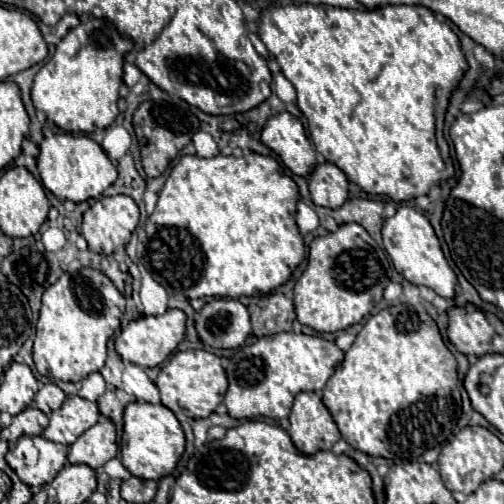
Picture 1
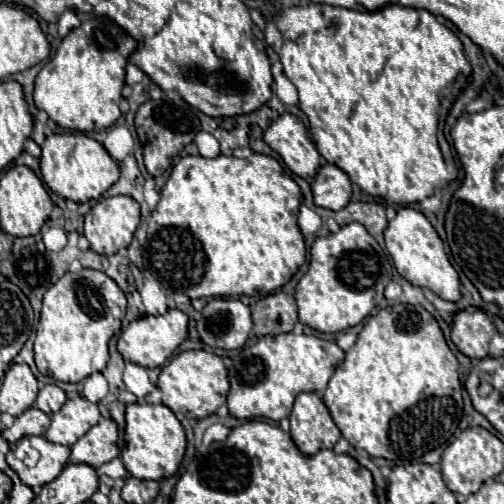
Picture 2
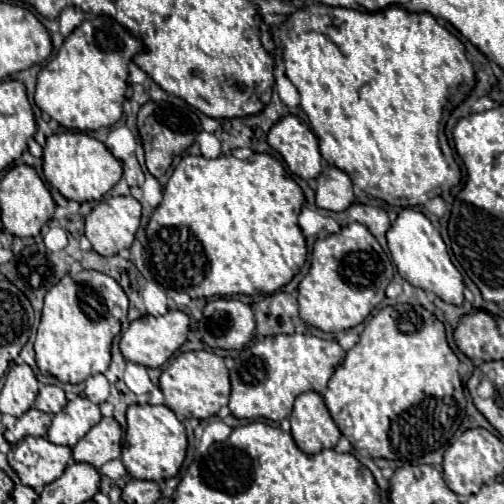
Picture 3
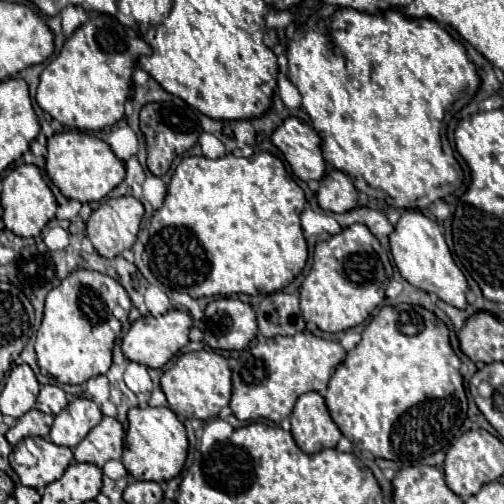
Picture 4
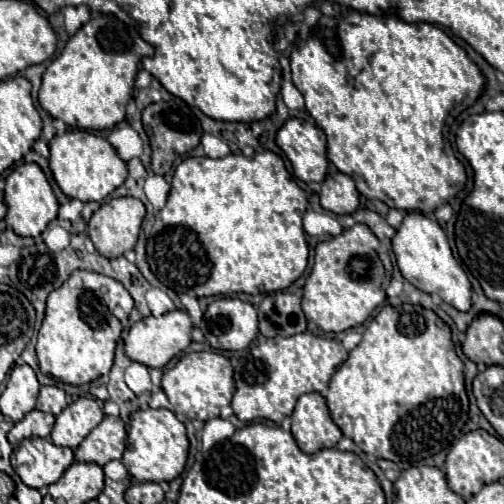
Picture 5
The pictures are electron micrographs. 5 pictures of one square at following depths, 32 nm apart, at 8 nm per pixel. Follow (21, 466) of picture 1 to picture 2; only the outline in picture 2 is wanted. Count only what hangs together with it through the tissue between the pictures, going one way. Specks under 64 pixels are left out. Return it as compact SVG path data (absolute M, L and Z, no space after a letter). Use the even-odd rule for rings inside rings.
M32 436L30 442L32 442L32 448L40 452L40 460L34 468L28 468L20 460L16 460L12 452L8 452L6 460L26 486L40 490L44 484L50 484L52 480L56 480L56 476L60 476L60 472L70 460L70 448L62 444L54 444L44 436Z

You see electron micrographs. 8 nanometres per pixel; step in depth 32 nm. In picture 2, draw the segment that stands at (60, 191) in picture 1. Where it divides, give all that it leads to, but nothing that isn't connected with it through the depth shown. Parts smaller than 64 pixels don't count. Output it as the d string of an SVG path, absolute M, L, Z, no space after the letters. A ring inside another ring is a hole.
M60 132L50 134L42 144L42 156L40 156L40 170L44 182L62 198L74 200L74 202L90 202L100 200L102 194L118 182L120 178L120 166L118 162L108 154L108 150L94 138L82 134L82 132Z

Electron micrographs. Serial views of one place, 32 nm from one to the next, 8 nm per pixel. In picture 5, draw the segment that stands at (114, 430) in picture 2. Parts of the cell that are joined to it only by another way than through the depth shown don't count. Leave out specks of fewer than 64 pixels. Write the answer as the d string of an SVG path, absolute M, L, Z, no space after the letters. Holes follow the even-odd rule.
M106 416L76 448L74 456L78 462L94 462L98 466L104 466L110 460L122 460L126 438L128 432L122 418Z

